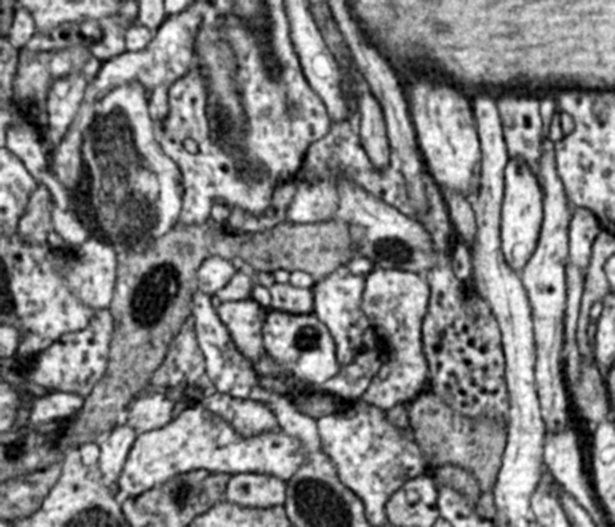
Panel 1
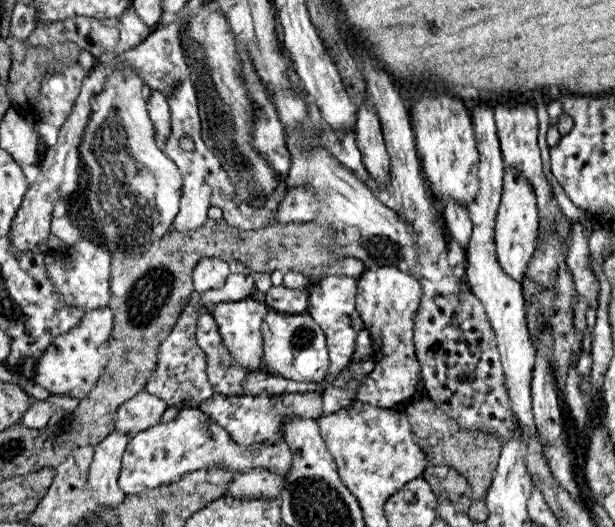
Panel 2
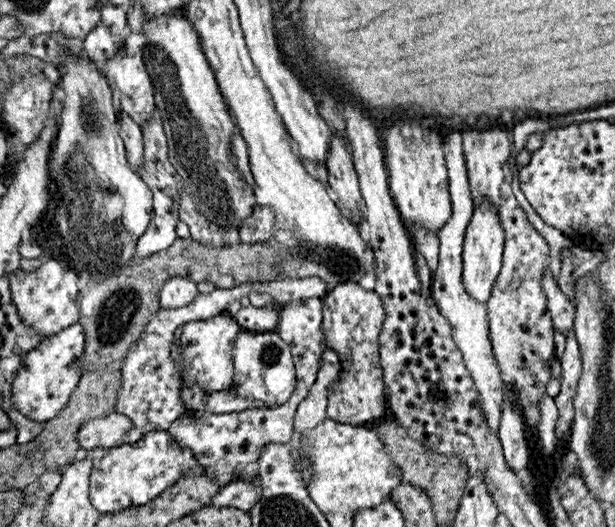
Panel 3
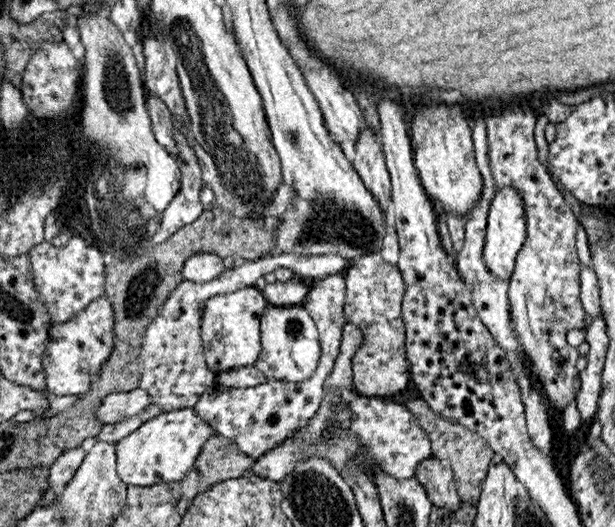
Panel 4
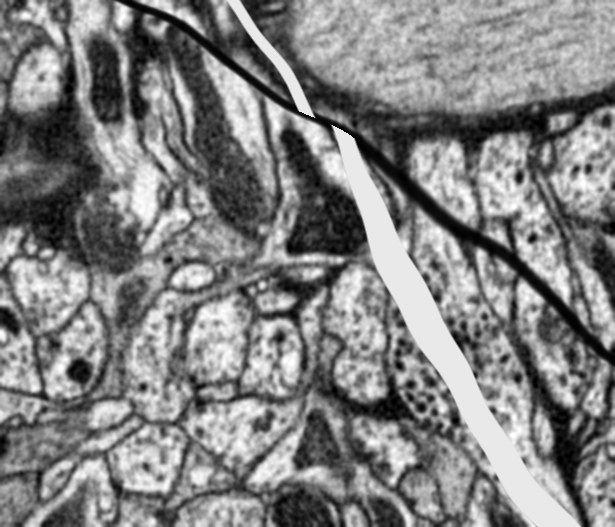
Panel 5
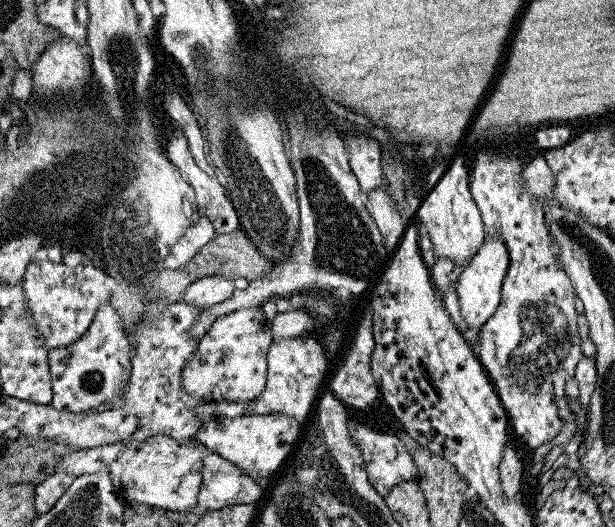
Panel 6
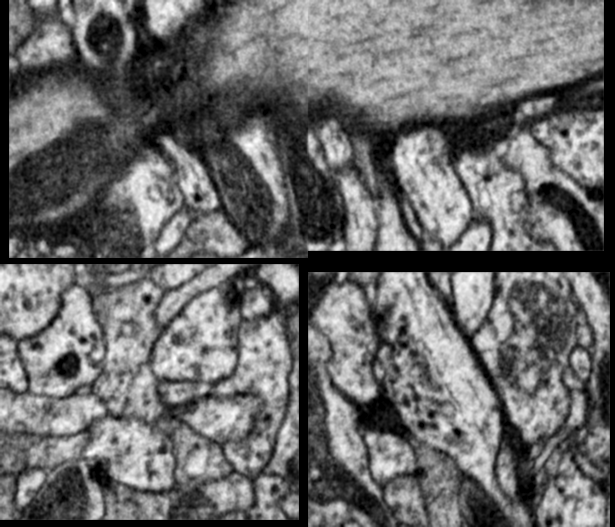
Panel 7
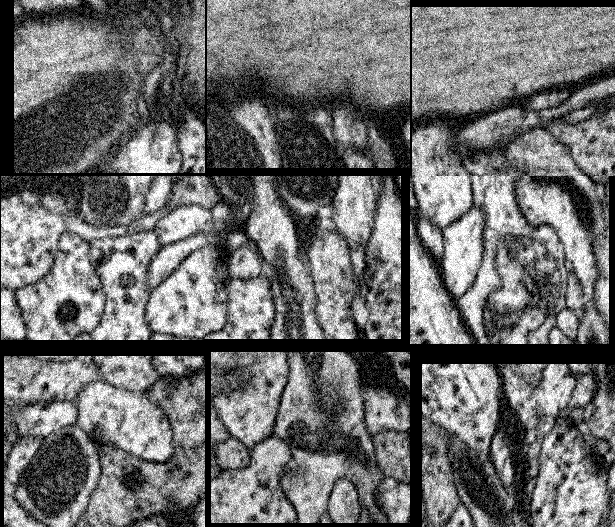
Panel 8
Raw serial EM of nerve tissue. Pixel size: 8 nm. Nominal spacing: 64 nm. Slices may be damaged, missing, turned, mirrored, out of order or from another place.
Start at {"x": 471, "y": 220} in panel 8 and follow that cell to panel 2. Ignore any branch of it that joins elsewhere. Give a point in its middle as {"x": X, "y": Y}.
{"x": 517, "y": 223}

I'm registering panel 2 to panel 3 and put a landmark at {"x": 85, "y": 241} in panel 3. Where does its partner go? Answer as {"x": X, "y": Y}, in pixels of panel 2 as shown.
{"x": 113, "y": 223}

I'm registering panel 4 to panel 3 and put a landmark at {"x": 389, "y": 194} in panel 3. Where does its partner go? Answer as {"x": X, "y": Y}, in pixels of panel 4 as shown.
{"x": 418, "y": 167}

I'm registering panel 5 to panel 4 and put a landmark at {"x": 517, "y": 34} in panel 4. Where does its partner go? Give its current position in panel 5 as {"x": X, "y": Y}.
{"x": 527, "y": 41}

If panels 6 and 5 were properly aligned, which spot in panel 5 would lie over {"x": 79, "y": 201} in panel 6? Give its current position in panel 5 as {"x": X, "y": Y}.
{"x": 51, "y": 200}

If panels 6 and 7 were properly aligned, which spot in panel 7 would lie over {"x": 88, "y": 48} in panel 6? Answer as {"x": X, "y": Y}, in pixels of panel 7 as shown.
{"x": 76, "y": 37}

